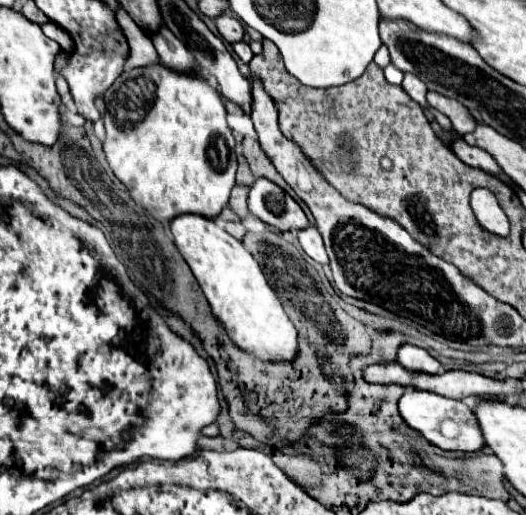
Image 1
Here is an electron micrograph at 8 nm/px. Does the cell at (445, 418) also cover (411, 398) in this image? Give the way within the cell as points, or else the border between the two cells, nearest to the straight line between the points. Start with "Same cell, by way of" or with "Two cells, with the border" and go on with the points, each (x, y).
Same cell, by way of (428, 413)

